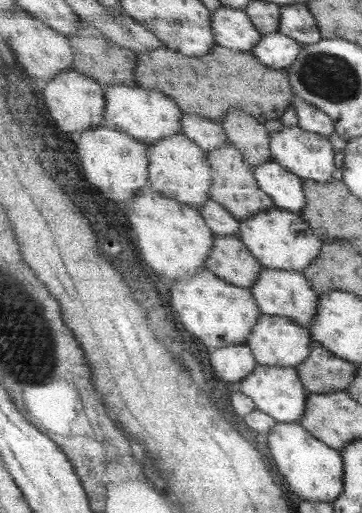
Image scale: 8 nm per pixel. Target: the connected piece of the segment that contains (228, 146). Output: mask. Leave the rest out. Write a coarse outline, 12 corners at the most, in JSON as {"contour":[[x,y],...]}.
{"contour":[[229,140],[207,155],[211,199],[239,221],[275,207]]}

